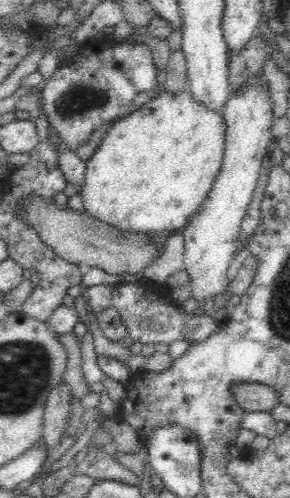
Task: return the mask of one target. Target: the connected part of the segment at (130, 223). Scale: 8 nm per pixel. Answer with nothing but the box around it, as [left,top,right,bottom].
[77,89,225,234]

